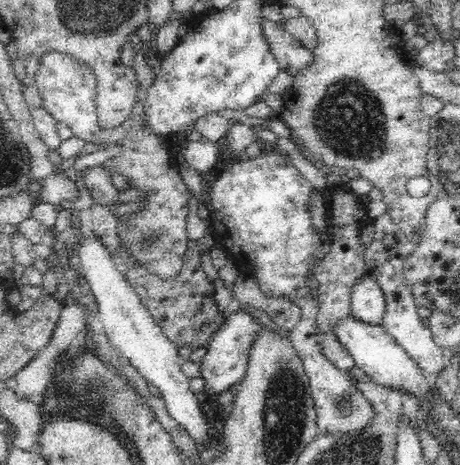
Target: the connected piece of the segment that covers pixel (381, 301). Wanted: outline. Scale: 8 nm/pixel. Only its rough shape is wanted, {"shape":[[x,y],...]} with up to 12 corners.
{"shape":[[365,274],[351,294],[351,314],[382,325],[387,299]]}

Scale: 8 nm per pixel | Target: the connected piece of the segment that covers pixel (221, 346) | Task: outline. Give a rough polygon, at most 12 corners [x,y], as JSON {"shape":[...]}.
{"shape":[[242,311],[210,337],[199,364],[206,394],[246,376],[258,322]]}

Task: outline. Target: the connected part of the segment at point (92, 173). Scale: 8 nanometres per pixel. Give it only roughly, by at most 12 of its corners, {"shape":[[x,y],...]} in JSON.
{"shape":[[103,166],[87,170],[84,182],[104,206],[128,204]]}

